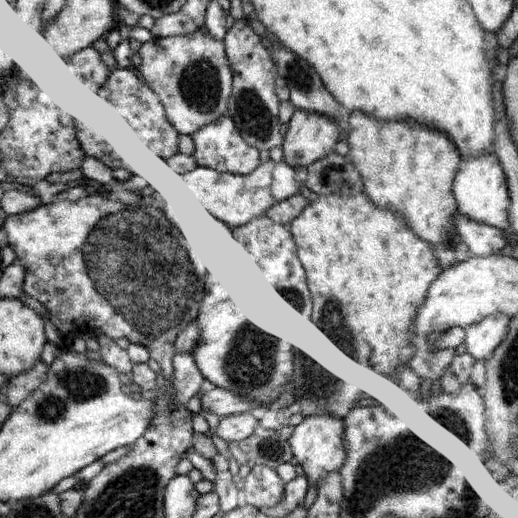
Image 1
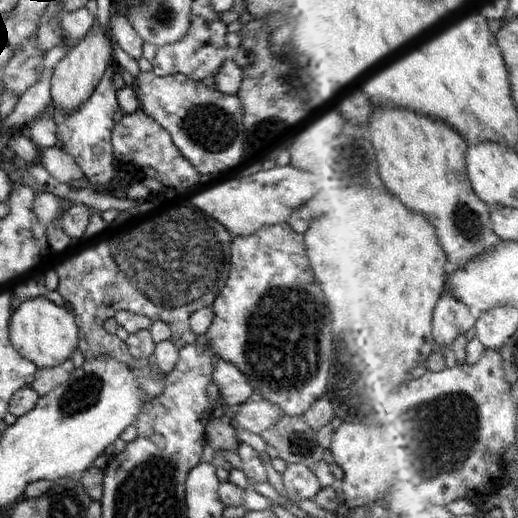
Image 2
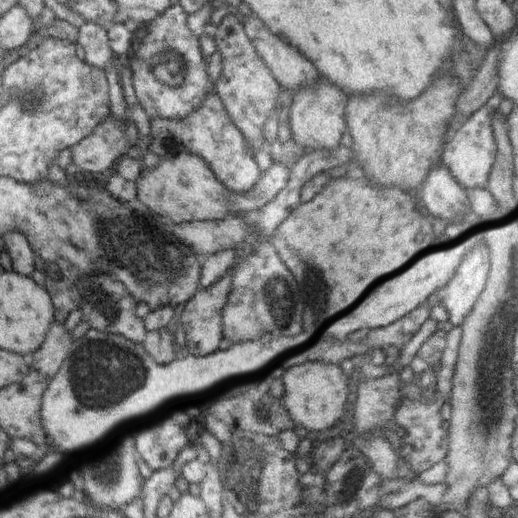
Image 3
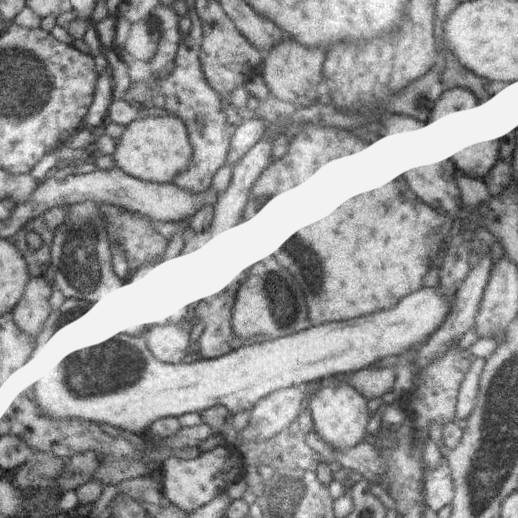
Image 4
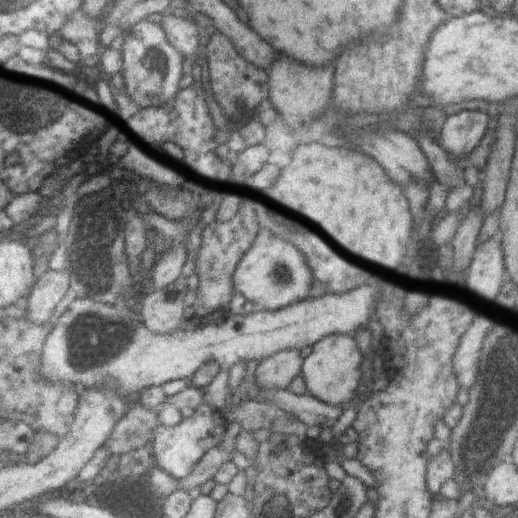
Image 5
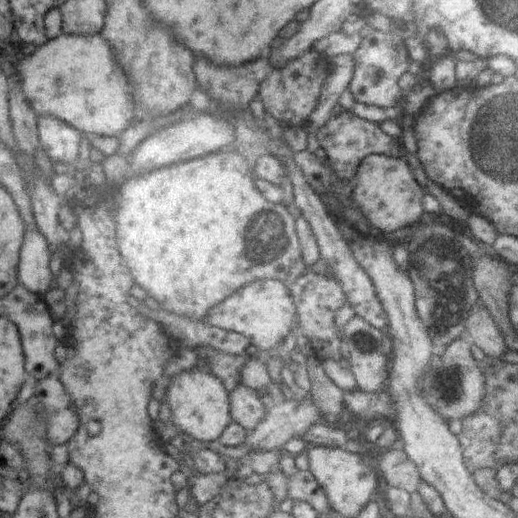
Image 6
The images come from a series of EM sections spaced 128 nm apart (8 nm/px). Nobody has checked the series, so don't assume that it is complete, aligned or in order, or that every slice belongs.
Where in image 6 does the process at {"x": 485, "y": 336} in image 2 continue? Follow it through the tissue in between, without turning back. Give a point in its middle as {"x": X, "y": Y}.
{"x": 33, "y": 268}

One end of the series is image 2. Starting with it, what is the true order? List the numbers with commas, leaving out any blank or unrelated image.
2, 1, 3, 4, 5, 6

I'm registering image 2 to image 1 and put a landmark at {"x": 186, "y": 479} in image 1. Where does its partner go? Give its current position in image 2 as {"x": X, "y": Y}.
{"x": 208, "y": 467}

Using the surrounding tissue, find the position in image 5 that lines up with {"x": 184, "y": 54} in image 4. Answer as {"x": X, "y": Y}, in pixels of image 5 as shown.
{"x": 192, "y": 92}

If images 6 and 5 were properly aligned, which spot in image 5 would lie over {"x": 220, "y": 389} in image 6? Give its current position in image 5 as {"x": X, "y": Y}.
{"x": 316, "y": 344}

